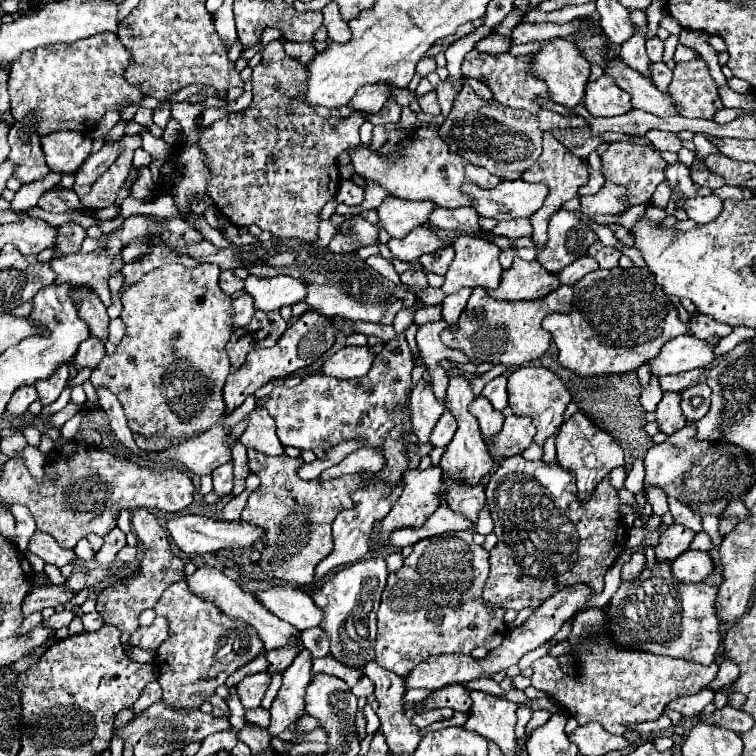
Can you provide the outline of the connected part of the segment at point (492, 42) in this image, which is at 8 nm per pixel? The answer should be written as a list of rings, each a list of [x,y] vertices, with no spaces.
[[[489,33],[487,37],[483,37],[481,41],[475,43],[475,49],[483,51],[483,53],[505,53],[505,51],[509,51],[509,37]]]

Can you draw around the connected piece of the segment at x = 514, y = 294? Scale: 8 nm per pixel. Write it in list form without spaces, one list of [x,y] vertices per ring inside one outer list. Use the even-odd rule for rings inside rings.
[[[515,257],[511,269],[503,273],[501,285],[497,289],[487,289],[487,293],[499,301],[539,299],[555,291],[559,285],[559,277],[555,273],[547,273],[537,261]]]

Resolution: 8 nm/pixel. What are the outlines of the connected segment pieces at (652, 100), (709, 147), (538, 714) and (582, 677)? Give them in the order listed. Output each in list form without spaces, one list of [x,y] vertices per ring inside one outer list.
[[[619,57],[609,61],[609,65],[605,67],[605,75],[613,77],[617,85],[631,95],[631,105],[635,109],[649,111],[657,117],[679,115],[679,107],[675,105],[669,93],[659,91],[651,79],[641,77],[637,71],[627,67]]]
[[[697,133],[697,135],[693,137],[693,141],[695,141],[695,159],[697,159],[697,161],[703,161],[707,155],[717,153],[715,145],[713,145],[711,141],[707,141],[703,135]]]
[[[535,711],[533,713],[533,717],[531,717],[531,721],[527,723],[527,727],[525,727],[525,735],[529,735],[533,729],[537,729],[539,725],[545,725],[547,723],[547,719],[549,719],[549,711]]]
[[[589,607],[571,619],[571,657],[575,661],[575,675],[565,675],[557,657],[541,657],[533,661],[531,683],[535,689],[545,691],[561,711],[571,713],[579,725],[599,721],[609,733],[625,735],[633,723],[655,721],[663,709],[677,697],[689,696],[711,683],[719,665],[699,665],[683,659],[661,657],[655,653],[621,647],[615,643],[607,629],[609,607]]]

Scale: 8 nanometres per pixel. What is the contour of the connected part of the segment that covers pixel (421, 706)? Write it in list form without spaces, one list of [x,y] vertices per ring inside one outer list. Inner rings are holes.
[[[449,685],[437,691],[431,691],[423,701],[419,701],[413,709],[417,713],[429,711],[429,709],[439,709],[439,707],[451,707],[453,711],[461,711],[467,713],[471,709],[471,699],[469,699],[471,689],[467,689],[465,685]]]

